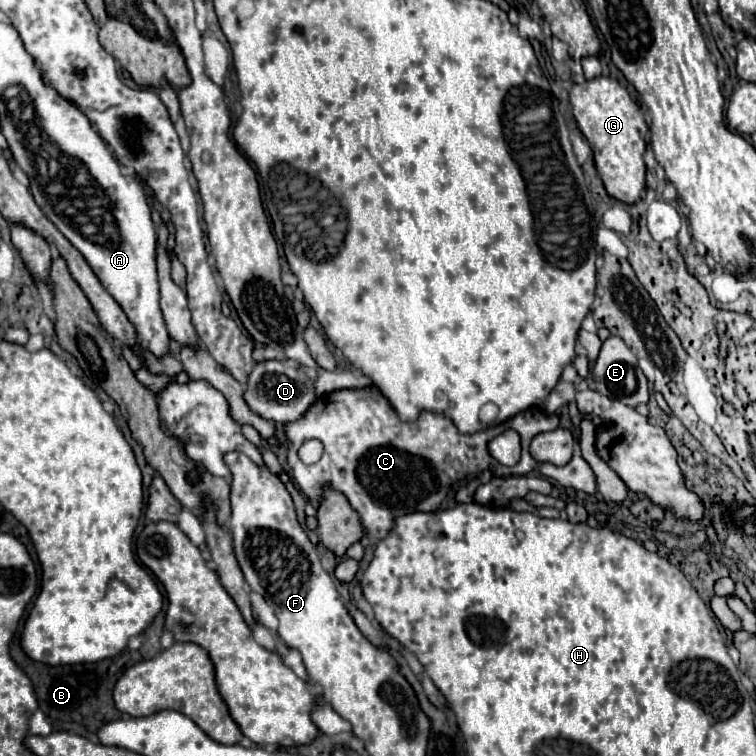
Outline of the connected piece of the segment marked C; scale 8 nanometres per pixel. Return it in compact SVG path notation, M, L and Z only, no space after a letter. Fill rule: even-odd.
M371 385L365 389L341 389L319 397L319 401L315 401L301 419L297 419L295 423L285 423L283 431L287 441L291 443L287 453L289 465L293 469L293 479L301 487L303 495L317 499L321 495L321 487L329 483L333 489L345 493L351 507L361 515L367 533L375 539L383 539L391 531L395 517L407 515L409 511L435 511L447 497L451 483L461 479L465 471L485 471L497 465L499 477L531 473L535 469L535 459L529 455L529 439L533 439L537 433L553 431L557 427L559 413L547 415L539 407L531 407L515 415L513 419L507 419L505 423L491 425L473 435L461 435L447 415L435 411L421 411L417 421L405 423L397 417L385 395L381 395L381 391ZM509 427L521 433L523 455L515 467L503 467L501 463L491 459L487 451L487 441ZM305 439L319 439L325 445L323 457L313 465L305 465L297 457L297 449Z

